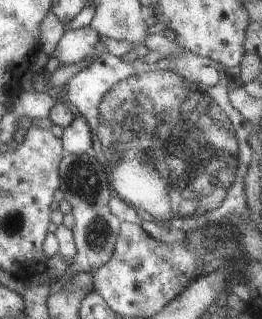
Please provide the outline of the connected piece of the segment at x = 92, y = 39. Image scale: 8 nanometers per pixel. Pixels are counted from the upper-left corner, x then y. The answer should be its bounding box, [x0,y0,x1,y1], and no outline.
[51,25,101,64]

